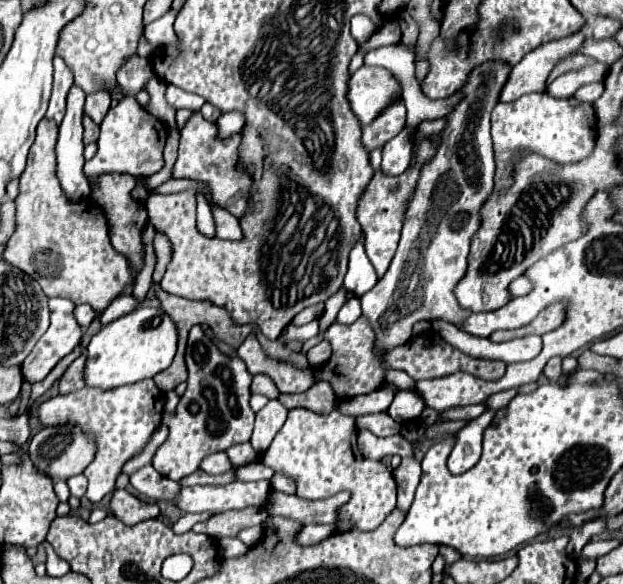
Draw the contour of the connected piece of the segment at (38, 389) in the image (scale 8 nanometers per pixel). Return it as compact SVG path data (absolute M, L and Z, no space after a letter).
M80 342L80 344L78 344L78 348L74 348L74 352L72 352L72 354L64 356L64 358L54 366L54 370L52 370L44 380L40 380L40 382L32 384L32 400L34 400L34 398L38 398L38 396L42 396L42 394L44 394L44 392L46 392L46 390L48 390L48 388L50 388L50 386L52 386L52 384L62 376L62 372L66 370L66 366L68 366L68 364L70 364L78 354L82 354L82 350L84 350L84 348L82 348L82 342Z

